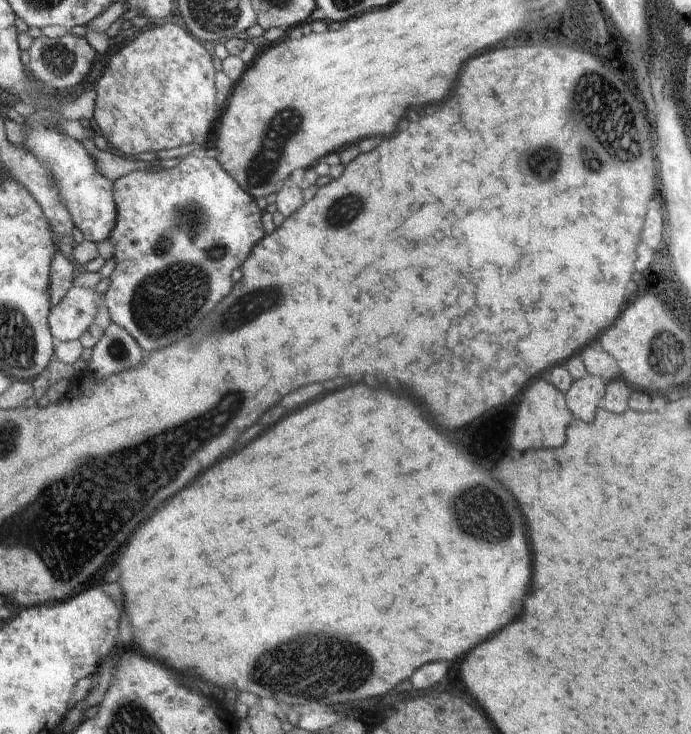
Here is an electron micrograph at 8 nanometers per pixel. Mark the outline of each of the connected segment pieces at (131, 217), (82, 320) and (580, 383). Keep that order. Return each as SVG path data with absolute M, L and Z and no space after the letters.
M202 147L198 152L192 153L191 157L183 158L180 165L175 169L165 169L162 173L156 173L156 170L149 169L149 166L141 165L140 170L136 173L124 176L116 181L116 203L119 204L119 221L116 226L115 233L112 234L111 240L115 243L116 252L114 259L118 262L116 272L112 278L111 290L106 295L106 304L110 308L113 322L118 326L126 328L136 342L143 347L146 354L156 352L156 350L164 350L174 344L176 340L186 338L188 334L192 334L192 330L196 330L196 326L202 324L202 320L226 298L232 294L236 282L234 282L234 274L236 270L246 264L255 253L255 248L260 242L267 238L266 228L264 228L264 214L258 206L258 202L226 171L224 164L217 158L214 150L205 150Z
M75 285L68 297L51 313L51 330L58 341L81 340L88 334L100 314L105 295L97 288Z
M586 375L572 381L565 392L565 399L571 413L584 422L594 422L594 414L602 408L606 381L601 376Z

